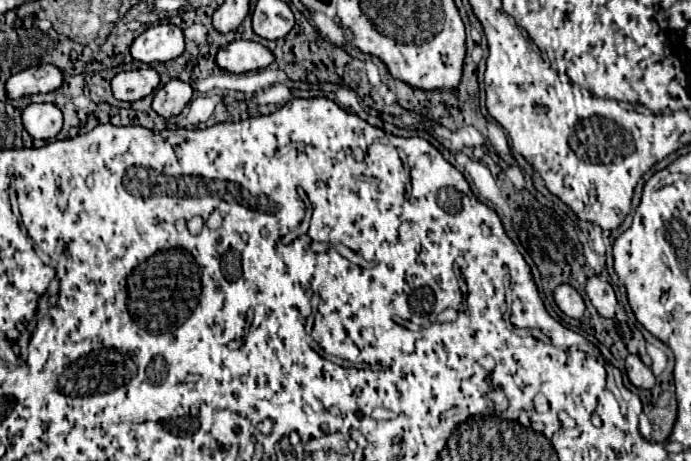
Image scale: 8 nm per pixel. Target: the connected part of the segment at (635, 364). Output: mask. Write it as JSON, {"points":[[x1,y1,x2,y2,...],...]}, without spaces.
{"points":[[629,355,625,359,625,369,627,369,627,377,635,387,643,387,643,389,651,389,655,385,655,375,651,373,649,367,643,365,643,361,639,359,639,355]]}

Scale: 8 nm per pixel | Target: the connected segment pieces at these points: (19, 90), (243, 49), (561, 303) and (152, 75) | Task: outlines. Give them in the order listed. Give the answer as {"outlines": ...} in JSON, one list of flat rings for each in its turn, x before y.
{"outlines":[[[55,65,29,67,21,73,15,73,7,81,7,93,11,99,21,99,25,95,49,93,63,85,63,73]],[[239,39,219,49,215,61,229,73,247,73,271,65,275,61,275,55,261,43]],[[567,283,559,285,559,287,553,291,553,297,555,297,557,307,559,307,565,315,569,315,569,317,573,317,573,319,581,319,581,317,583,317,583,313,585,313,585,303,583,303,581,295,579,295,571,285,567,285]],[[151,67,119,73,111,81,113,95,121,101,139,101,151,95,159,85,159,73]]]}

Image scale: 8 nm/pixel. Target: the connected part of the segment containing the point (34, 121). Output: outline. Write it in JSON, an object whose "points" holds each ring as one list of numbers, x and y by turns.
{"points":[[31,103,23,109,23,127,35,139,53,139,63,127,63,115,53,103]]}

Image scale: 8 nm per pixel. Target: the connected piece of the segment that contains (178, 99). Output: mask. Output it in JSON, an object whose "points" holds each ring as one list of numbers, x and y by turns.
{"points":[[171,79,165,87,155,91,153,97,153,111,165,119,175,117,183,111,183,107,189,103,193,95,193,89,189,83,183,83,179,79]]}

